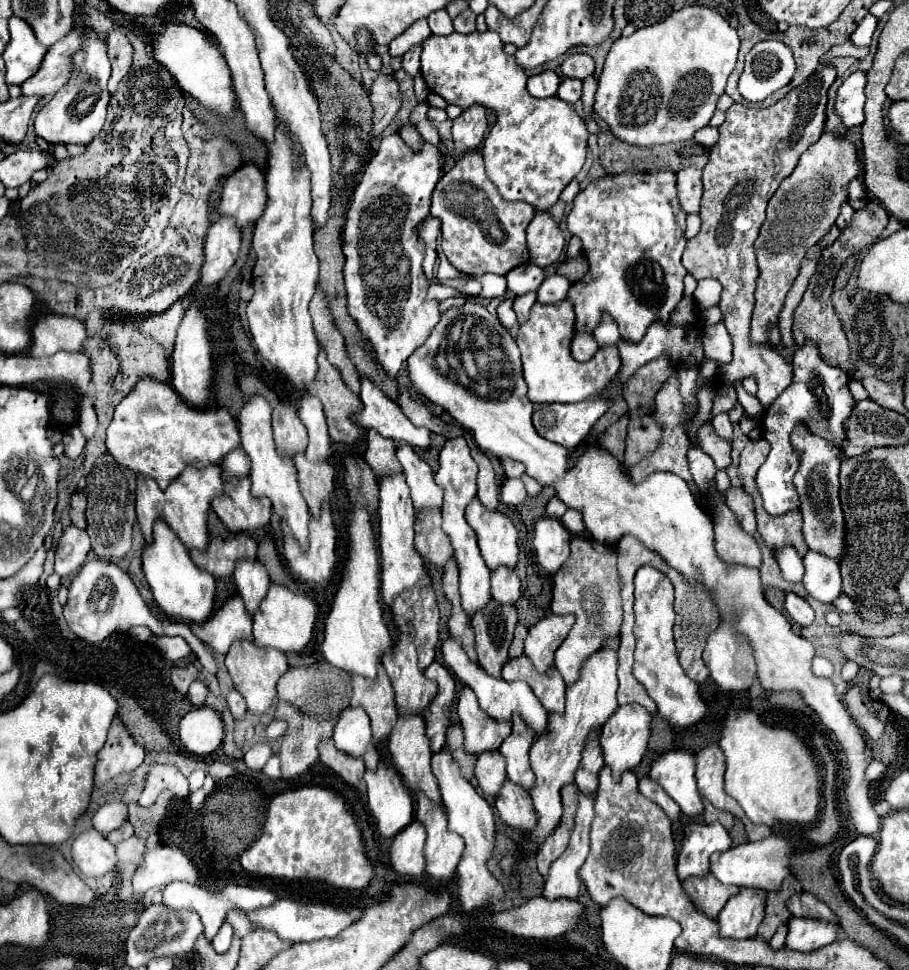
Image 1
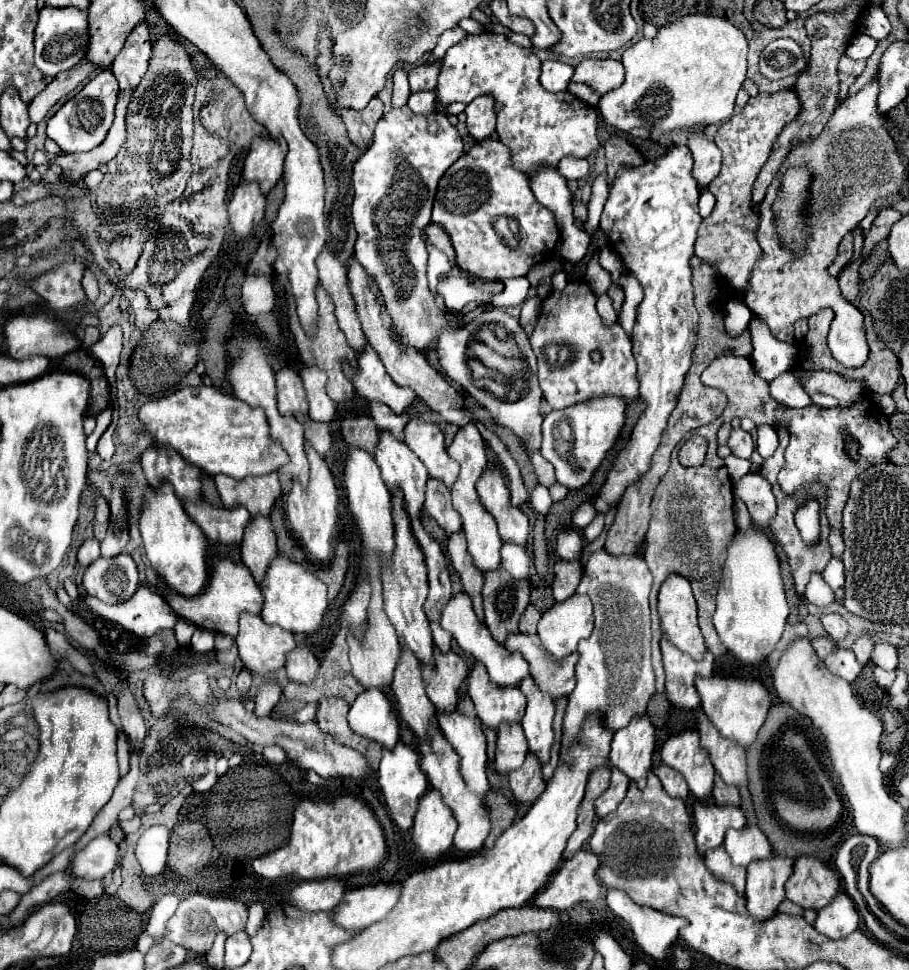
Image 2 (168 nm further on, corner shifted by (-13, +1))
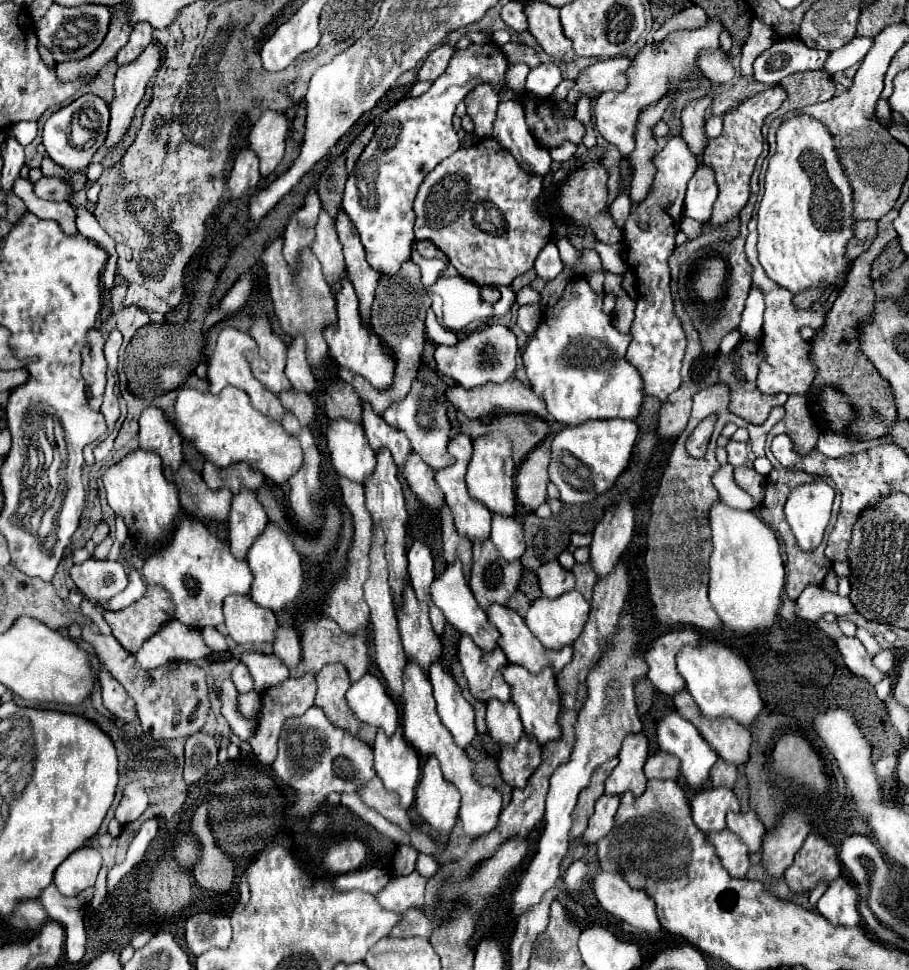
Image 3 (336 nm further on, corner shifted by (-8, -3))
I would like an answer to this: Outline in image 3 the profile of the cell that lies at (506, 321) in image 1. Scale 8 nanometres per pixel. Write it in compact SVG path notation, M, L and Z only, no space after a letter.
M530 304L530 306L522 306L518 310L518 326L528 334L532 336L540 324L540 318L542 318L542 310L538 304Z

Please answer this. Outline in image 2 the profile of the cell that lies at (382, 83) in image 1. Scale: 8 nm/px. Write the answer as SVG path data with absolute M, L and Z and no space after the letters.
M423 64L413 68L409 72L411 94L417 94L421 90L433 90L437 84L437 74L439 74L439 64Z

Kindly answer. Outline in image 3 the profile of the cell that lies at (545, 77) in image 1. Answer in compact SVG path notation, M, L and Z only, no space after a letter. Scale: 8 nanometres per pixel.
M540 64L532 68L526 78L526 94L536 96L538 100L548 98L554 92L554 88L560 84L560 80L562 74L556 64Z

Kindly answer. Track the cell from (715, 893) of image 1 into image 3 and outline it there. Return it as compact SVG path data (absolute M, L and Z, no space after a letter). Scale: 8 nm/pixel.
M724 828L724 832L716 832L714 836L708 836L708 838L714 844L722 860L722 866L728 870L728 874L734 878L744 878L750 866L750 858L748 858L748 848L744 848L744 842L740 840L740 836Z

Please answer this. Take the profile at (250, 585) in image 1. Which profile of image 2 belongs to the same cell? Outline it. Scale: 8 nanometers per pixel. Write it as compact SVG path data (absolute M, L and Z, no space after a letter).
M263 516L253 518L245 530L245 540L241 542L241 558L243 564L251 570L257 584L261 584L261 580L265 578L265 572L275 556L277 544L271 520Z

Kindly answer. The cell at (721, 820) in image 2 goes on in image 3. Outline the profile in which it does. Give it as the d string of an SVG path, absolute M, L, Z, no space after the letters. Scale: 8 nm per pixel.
M726 786L702 788L692 798L692 818L706 834L722 830L726 826L726 812L738 812L738 798Z

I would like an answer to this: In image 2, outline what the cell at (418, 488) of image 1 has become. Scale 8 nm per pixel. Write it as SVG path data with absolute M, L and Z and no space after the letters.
M411 420L405 426L405 444L423 460L429 476L451 488L457 480L459 466L449 460L439 426L423 420Z

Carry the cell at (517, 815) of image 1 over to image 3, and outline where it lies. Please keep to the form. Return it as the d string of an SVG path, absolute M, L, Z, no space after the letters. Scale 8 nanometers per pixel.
M522 734L512 748L500 746L498 766L504 782L508 782L512 788L524 788L528 778L540 764L540 754L542 746L534 736L528 734Z

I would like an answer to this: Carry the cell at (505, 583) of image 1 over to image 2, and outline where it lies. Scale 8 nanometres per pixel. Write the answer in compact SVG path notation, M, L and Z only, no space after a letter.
M503 544L501 564L513 576L513 580L525 580L529 576L529 556L523 546Z

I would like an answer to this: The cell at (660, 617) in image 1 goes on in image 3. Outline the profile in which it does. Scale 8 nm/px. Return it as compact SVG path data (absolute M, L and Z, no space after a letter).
M672 630L668 634L658 636L652 646L646 650L644 660L648 664L648 680L664 694L674 696L684 688L684 678L676 670L676 654L684 644L698 644L700 632Z

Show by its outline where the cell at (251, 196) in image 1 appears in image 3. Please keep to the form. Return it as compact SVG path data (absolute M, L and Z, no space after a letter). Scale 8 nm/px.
M264 110L250 132L250 146L260 156L260 172L268 176L280 164L290 132L290 120L284 112Z

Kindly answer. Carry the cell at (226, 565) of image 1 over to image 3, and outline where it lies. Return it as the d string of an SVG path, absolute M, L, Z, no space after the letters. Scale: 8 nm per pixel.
M184 462L178 470L172 472L172 480L180 488L180 504L186 514L212 520L228 518L232 500L232 492L228 492L228 488L212 492L212 488L204 484L202 476L188 462Z

